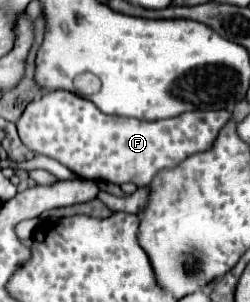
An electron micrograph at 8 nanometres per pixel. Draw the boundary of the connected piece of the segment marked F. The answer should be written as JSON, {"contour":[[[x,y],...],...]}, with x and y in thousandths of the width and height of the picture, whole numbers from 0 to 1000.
{"contour":[[[208,298],[136,325],[64,417],[88,470],[128,503],[232,530],[336,596],[416,596],[448,609],[536,603],[544,616],[592,616],[632,570],[704,556],[760,510],[832,497],[920,391],[928,371],[912,364],[736,371],[616,404],[512,384],[432,384],[360,331],[296,305]]]}

